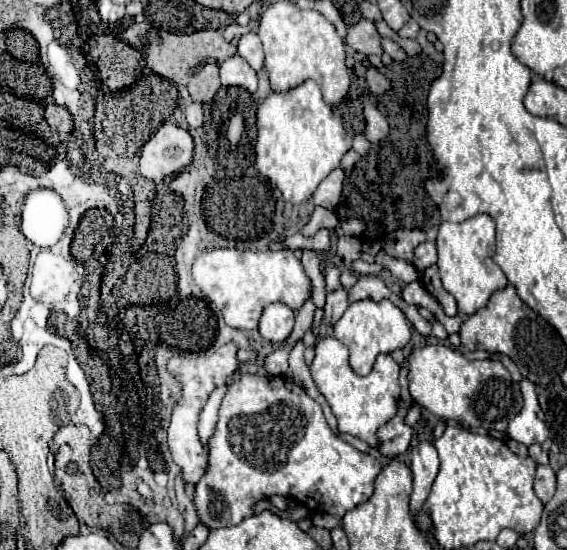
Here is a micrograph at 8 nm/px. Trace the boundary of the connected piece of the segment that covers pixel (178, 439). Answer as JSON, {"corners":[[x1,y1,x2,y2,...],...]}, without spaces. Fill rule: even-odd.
{"corners":[[228,343,224,347,220,347,214,355,210,357,194,357,190,353,182,353,170,359,168,369,182,381,182,401,174,407,172,411,172,421,168,427,168,449,172,453,172,459,176,461,176,465,182,469,184,481,190,485,196,485,202,475,206,473,206,465,208,465,208,453,200,443,196,425,198,425,198,415,204,407,204,403,208,401,210,393,218,387,224,385,228,381,228,377,238,369,238,359,236,359,236,345]]}

